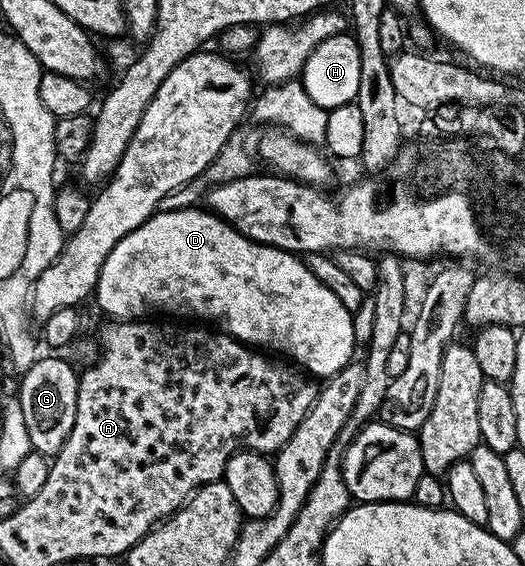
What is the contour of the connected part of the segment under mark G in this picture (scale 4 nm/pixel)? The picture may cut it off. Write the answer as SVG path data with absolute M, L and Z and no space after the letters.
M49 356L53 358L38 357L35 364L26 374L20 375L21 390L19 397L22 404L23 419L27 426L27 435L30 436L30 444L36 453L46 456L58 454L67 440L71 436L71 428L75 424L75 408L77 407L77 379L78 371L73 371L73 366L69 362L64 362L61 356Z

